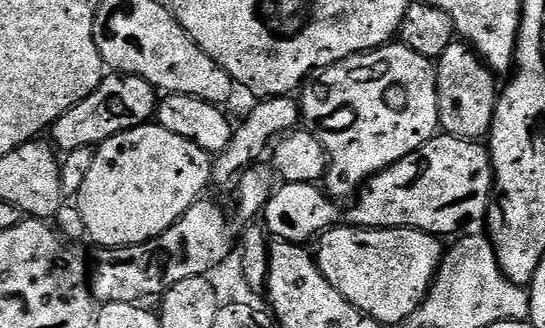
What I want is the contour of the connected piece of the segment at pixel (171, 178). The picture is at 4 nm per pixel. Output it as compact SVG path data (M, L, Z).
M151 123L118 133L95 148L92 168L76 198L80 219L84 219L86 237L102 249L123 249L155 240L161 233L167 233L193 207L211 181L211 154L196 147L196 143L188 143L188 139L180 139L180 135L172 135L172 131L163 125Z

